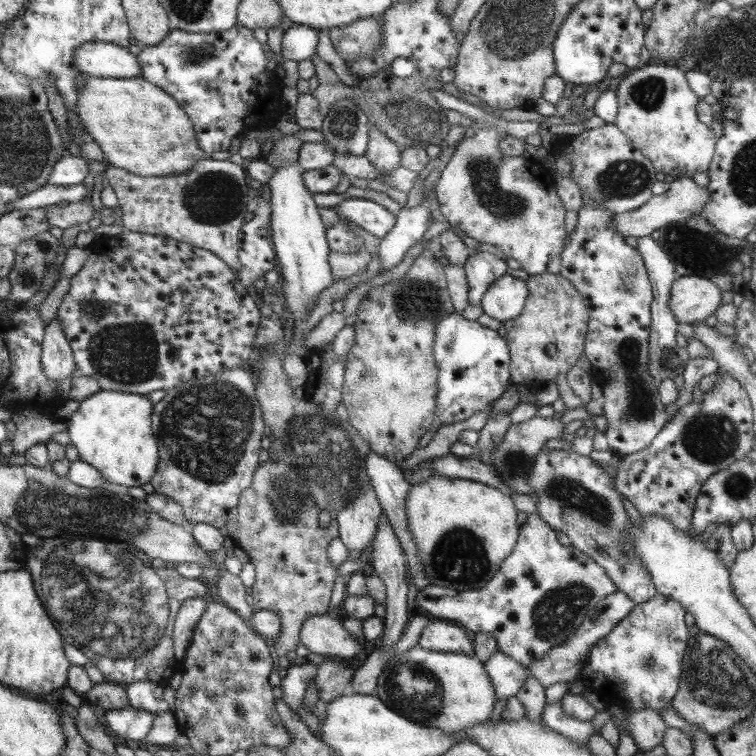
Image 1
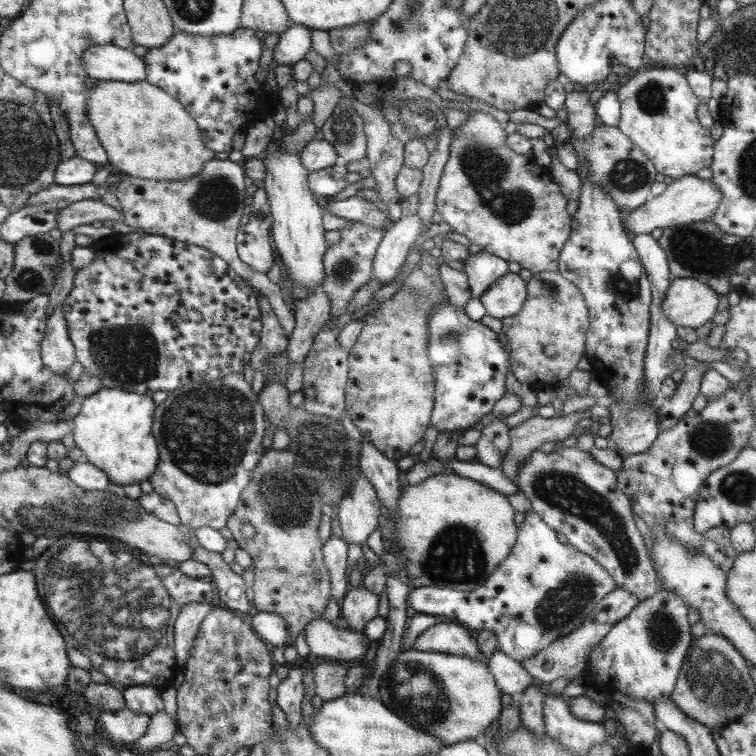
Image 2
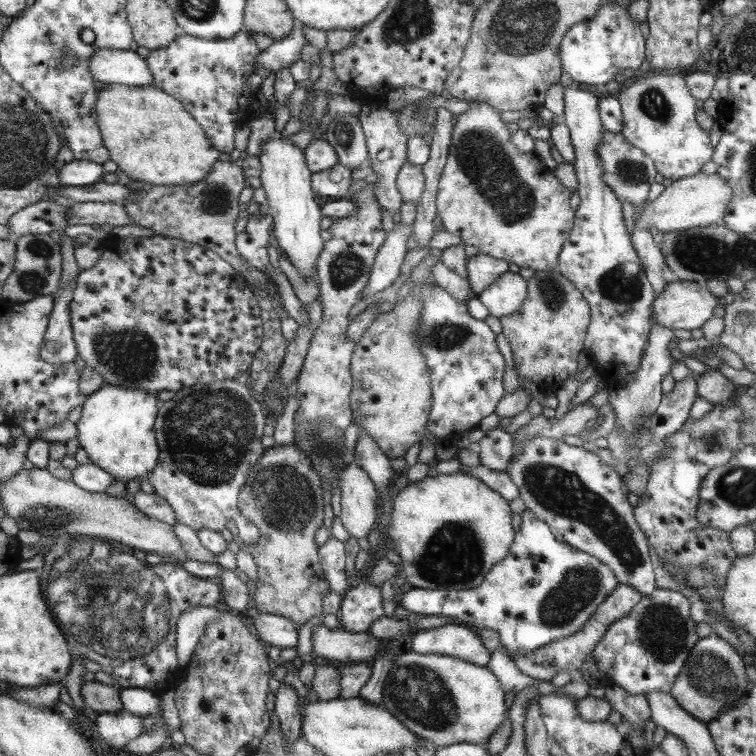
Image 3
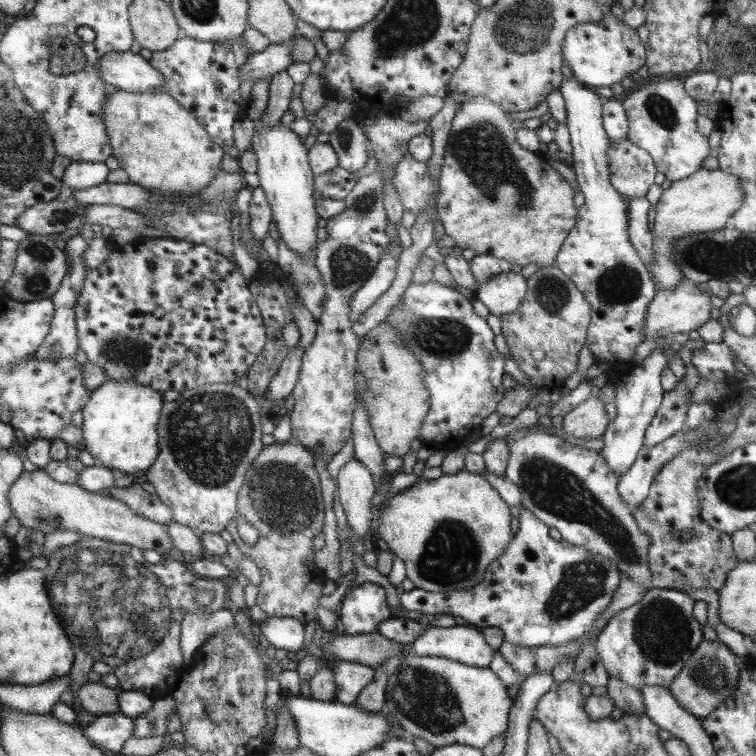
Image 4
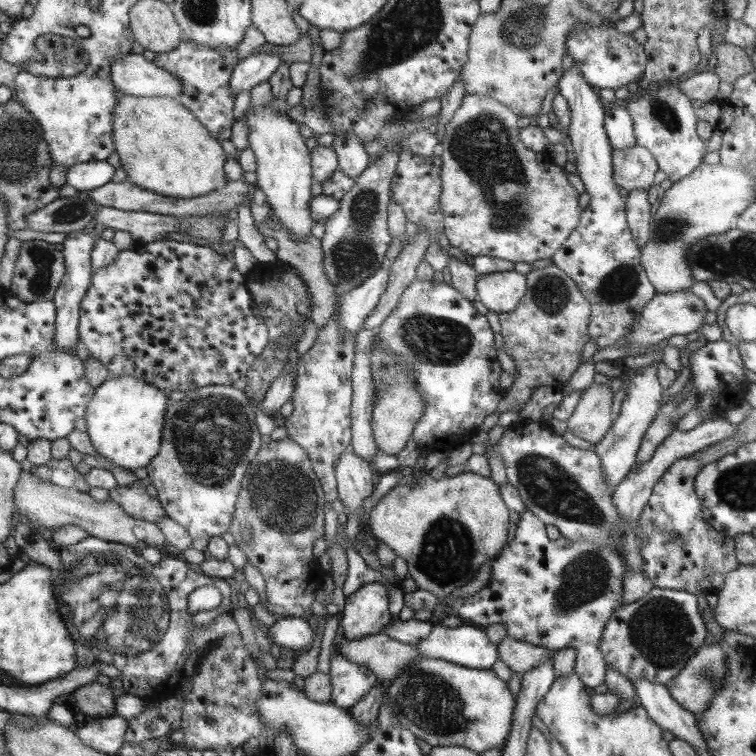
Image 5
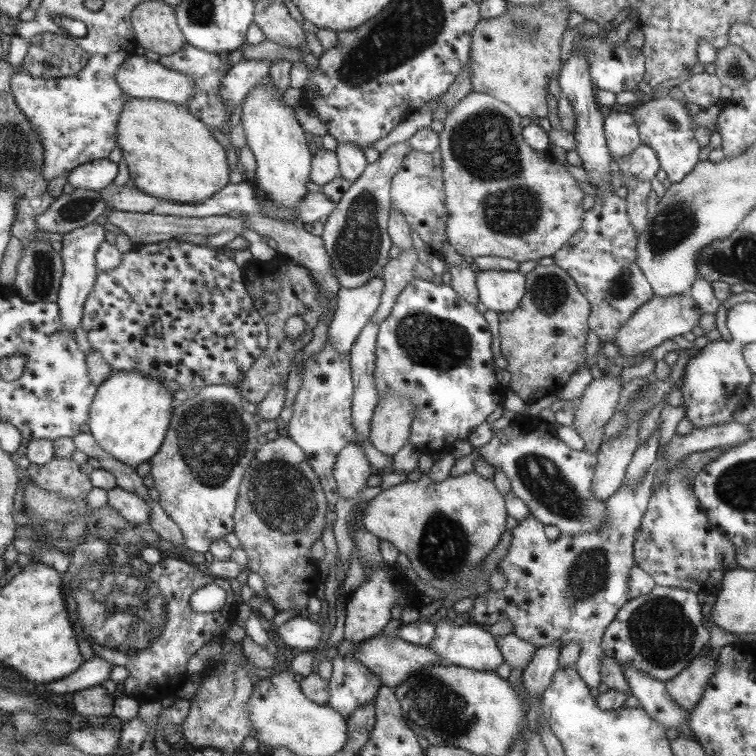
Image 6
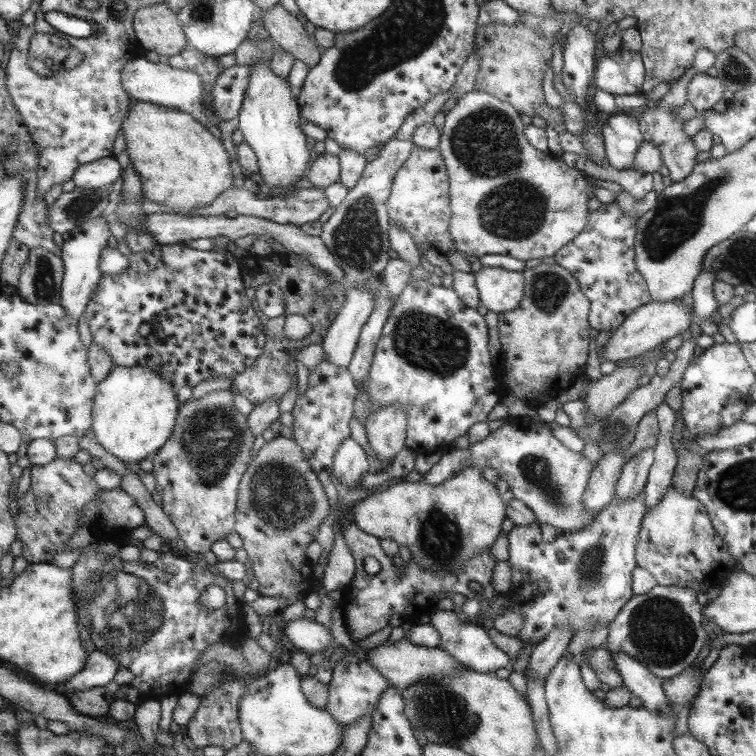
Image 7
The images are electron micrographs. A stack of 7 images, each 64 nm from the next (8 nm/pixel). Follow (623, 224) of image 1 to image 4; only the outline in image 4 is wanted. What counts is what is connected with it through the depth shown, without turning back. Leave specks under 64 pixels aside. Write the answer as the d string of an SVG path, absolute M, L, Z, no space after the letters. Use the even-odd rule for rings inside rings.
M701 168L687 179L673 181L668 188L662 190L658 201L653 205L654 255L647 268L649 276L653 276L653 282L659 290L673 288L677 283L684 282L679 270L670 259L672 242L688 234L719 230L729 225L731 216L735 214L743 198L739 177L718 168L713 171Z

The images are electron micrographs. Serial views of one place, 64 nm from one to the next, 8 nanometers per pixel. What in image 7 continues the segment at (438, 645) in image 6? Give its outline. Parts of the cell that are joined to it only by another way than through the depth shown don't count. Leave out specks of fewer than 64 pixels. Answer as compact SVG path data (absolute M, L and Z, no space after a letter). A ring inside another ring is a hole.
M444 608L443 610L435 611L429 616L430 622L436 631L439 632L440 642L439 648L443 648L453 660L459 664L463 664L464 668L473 672L493 673L495 670L505 668L512 664L509 657L499 650L488 635L486 625L479 623L462 623L453 610Z

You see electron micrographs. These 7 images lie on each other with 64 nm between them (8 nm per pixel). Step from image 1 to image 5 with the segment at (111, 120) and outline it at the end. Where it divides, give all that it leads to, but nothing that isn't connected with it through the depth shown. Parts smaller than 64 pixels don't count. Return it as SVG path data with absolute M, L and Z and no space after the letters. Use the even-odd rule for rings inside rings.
M125 93L116 98L113 112L112 137L115 143L120 167L126 172L127 180L143 190L164 197L188 199L207 194L223 184L223 162L225 152L185 106L168 96L135 96Z

